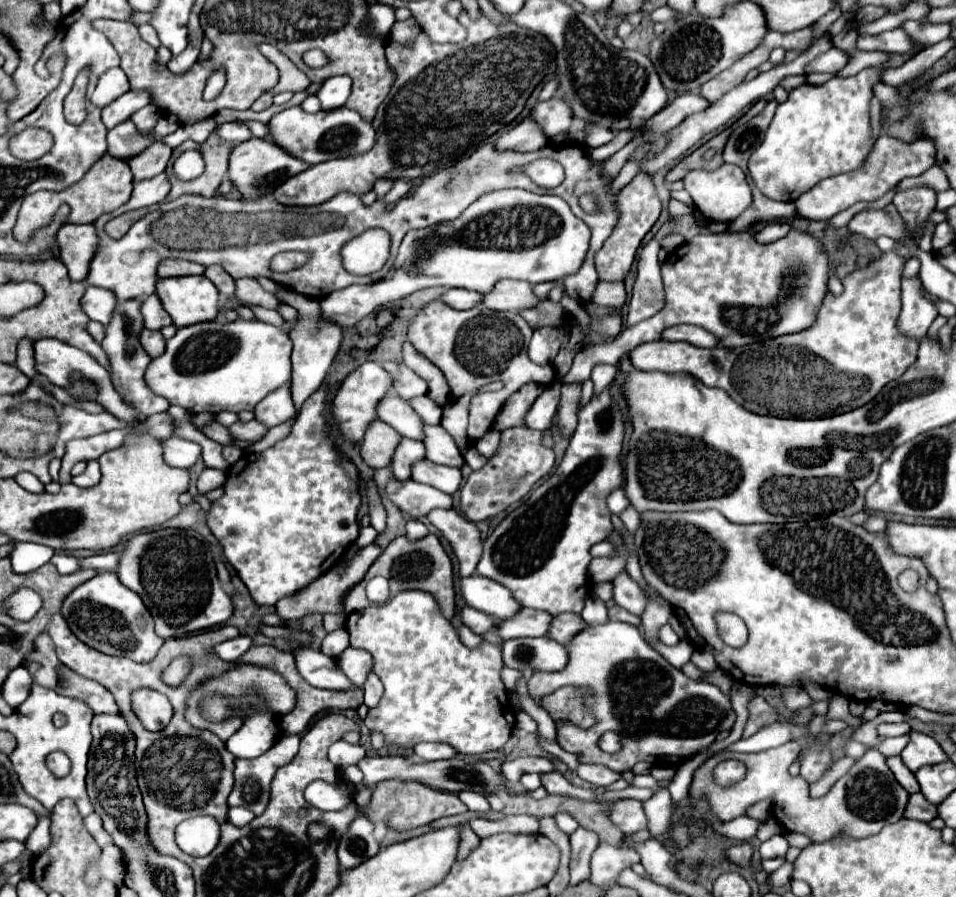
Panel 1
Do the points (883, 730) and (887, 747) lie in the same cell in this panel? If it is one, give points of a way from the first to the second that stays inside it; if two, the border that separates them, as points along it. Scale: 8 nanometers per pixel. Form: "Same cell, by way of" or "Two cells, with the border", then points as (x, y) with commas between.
Two cells, with the border (880, 739), (896, 738), (902, 735), (909, 734)

